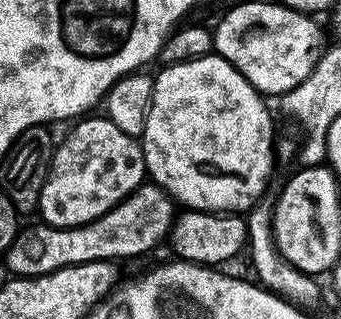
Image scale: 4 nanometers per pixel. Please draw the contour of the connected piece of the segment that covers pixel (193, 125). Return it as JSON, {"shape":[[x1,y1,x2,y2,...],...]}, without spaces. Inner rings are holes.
{"shape":[[218,55,182,61,181,63,162,66,160,72,154,76,153,95,151,96,150,109,146,115,146,123,143,128,141,144,143,146,143,158,145,159,148,178,161,186,176,202,187,209,200,209,206,213,238,213,246,214,264,196,267,184,271,181,271,168,277,165,277,132,275,125,271,122,271,113,267,110,268,102,264,94,258,93,255,88,233,67]]}

